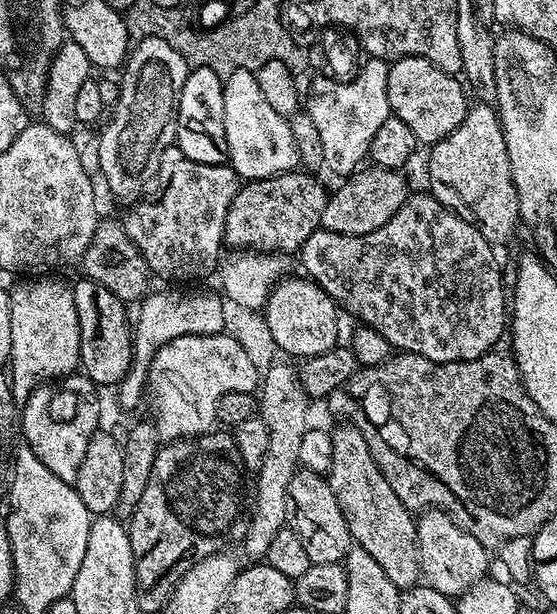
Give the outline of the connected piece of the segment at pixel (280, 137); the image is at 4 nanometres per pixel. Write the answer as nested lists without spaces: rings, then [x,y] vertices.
[[[236,70],[225,75],[222,87],[224,96],[224,136],[228,136],[228,162],[239,179],[271,178],[293,171],[299,165],[296,140],[292,140],[289,121],[280,116],[264,100],[260,92],[257,73],[253,70]]]

